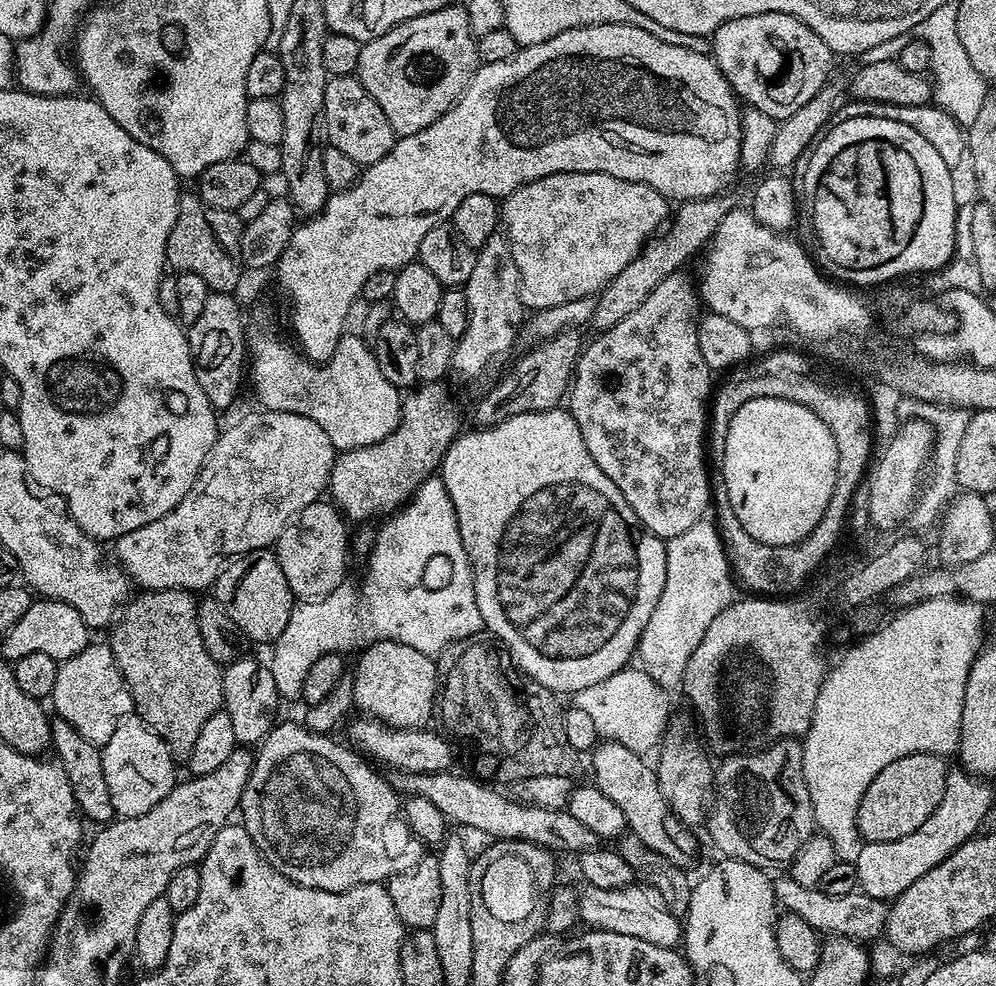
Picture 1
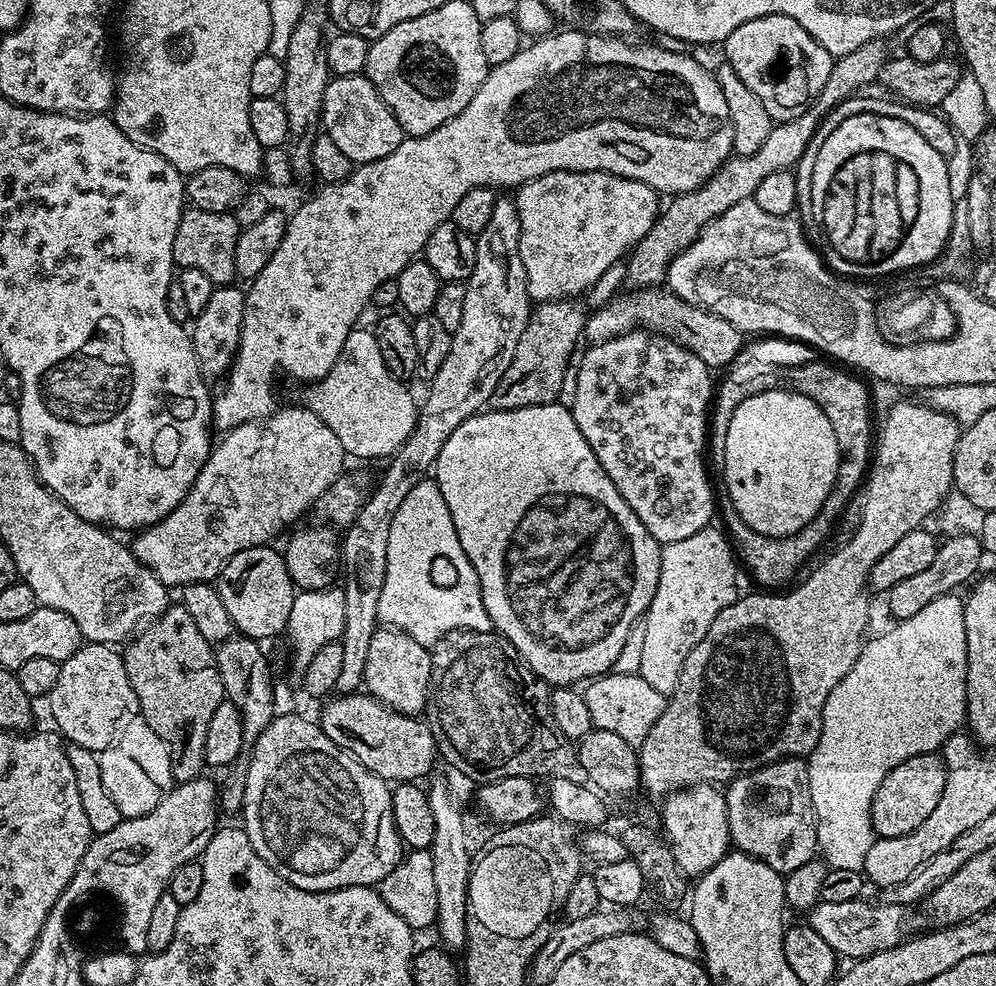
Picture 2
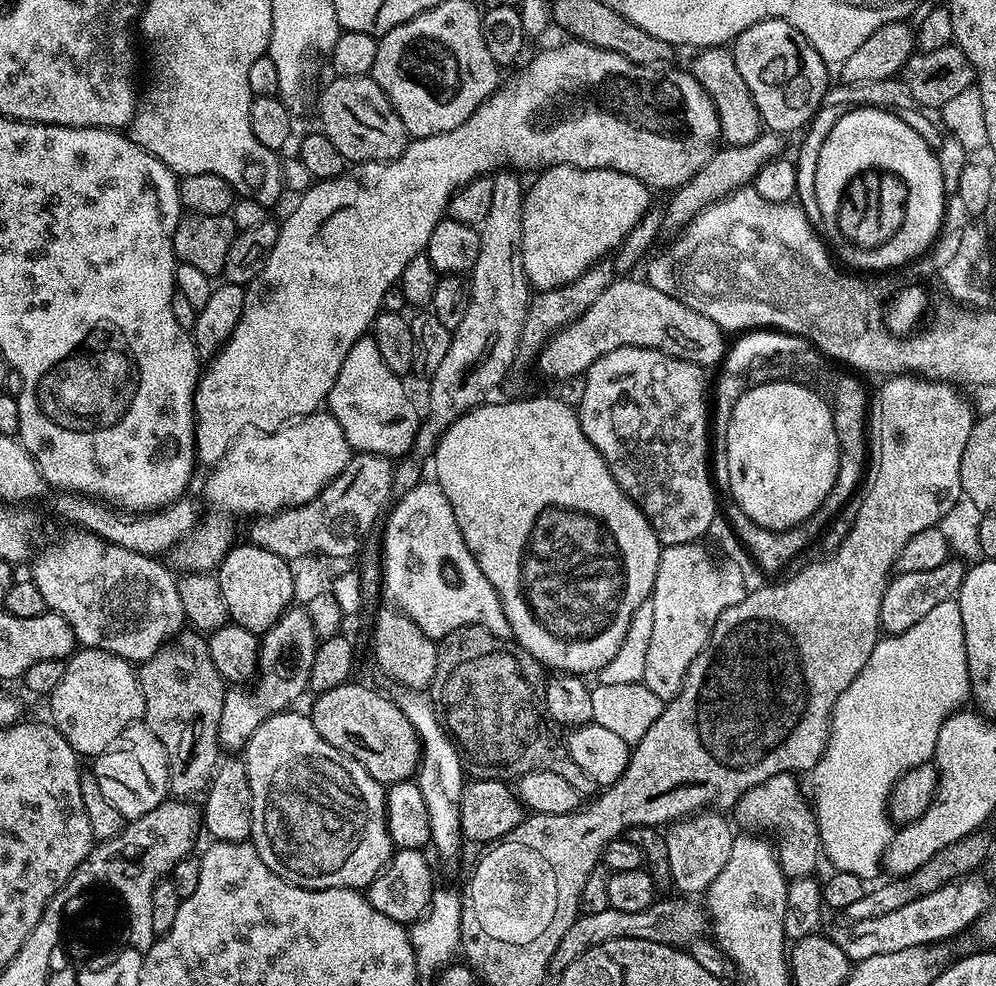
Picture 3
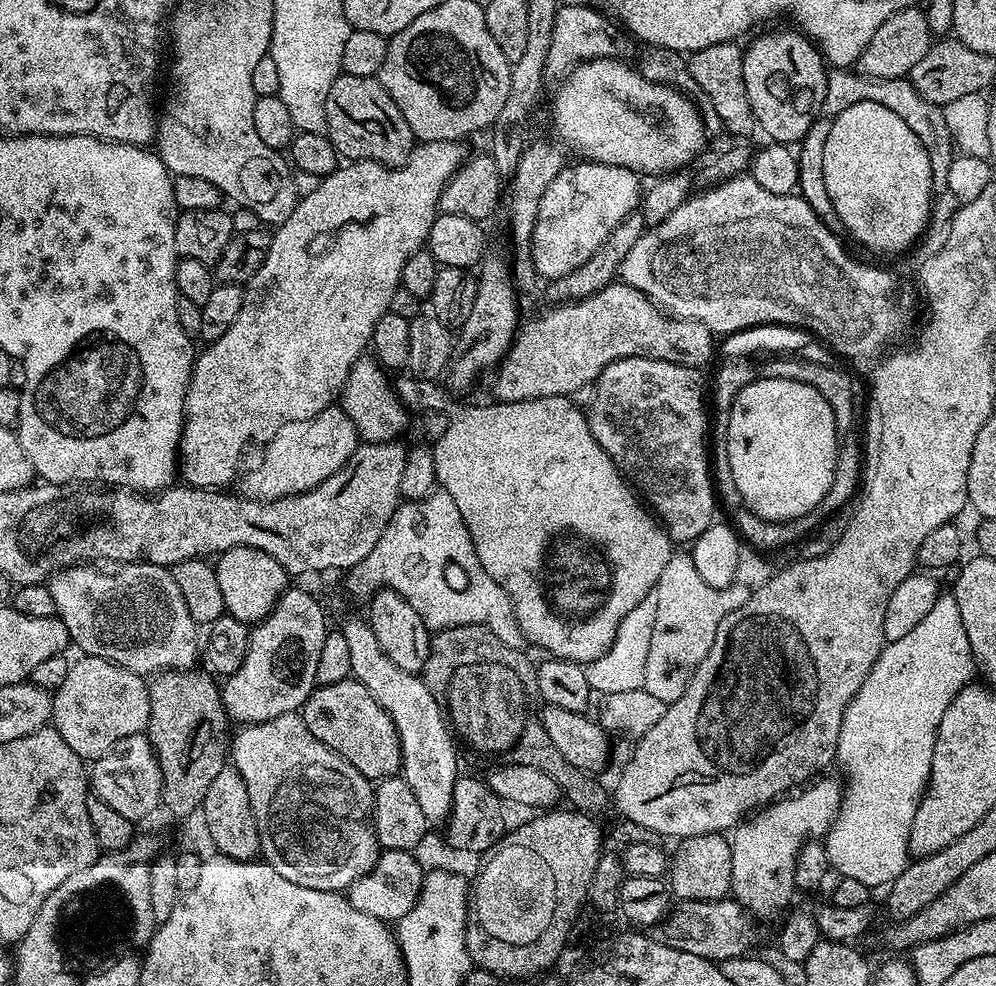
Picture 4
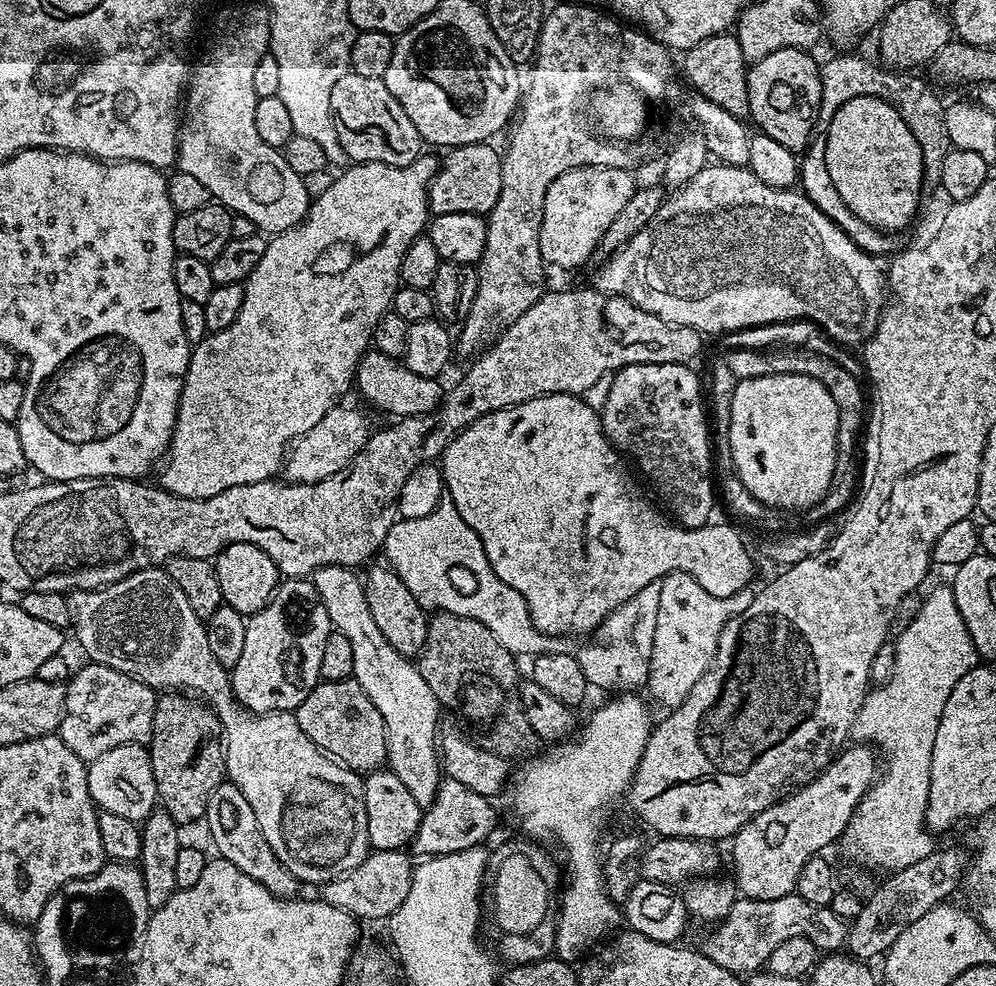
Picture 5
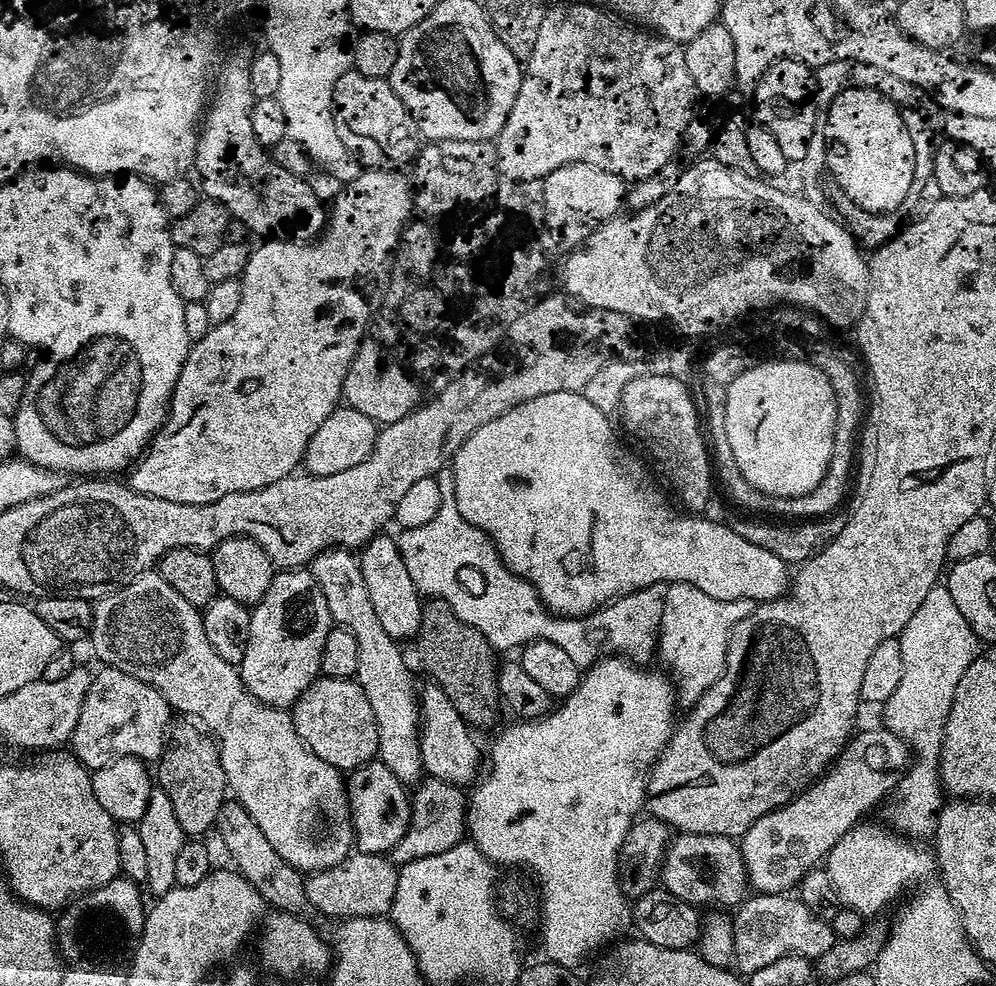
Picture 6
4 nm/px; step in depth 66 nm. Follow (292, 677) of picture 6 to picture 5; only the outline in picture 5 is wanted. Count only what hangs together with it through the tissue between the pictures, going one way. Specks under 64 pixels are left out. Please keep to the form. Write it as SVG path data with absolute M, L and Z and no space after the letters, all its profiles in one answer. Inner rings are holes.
M288 578L276 585L276 593L262 610L246 620L246 643L242 646L242 655L230 669L232 689L236 700L251 712L271 714L274 712L295 713L302 702L306 702L306 694L321 683L322 654L326 647L326 638L333 631L330 614L326 614L326 606L322 606L322 598L318 590L308 578Z

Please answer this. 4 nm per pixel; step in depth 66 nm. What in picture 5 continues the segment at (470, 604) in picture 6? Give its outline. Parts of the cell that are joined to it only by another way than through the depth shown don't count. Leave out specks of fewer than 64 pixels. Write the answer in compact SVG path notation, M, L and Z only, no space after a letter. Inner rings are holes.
M442 499L426 517L397 519L390 534L386 534L382 556L388 559L385 561L396 571L398 578L402 578L406 590L410 590L426 610L449 612L451 616L465 616L482 622L482 626L486 626L486 630L490 630L494 638L498 638L498 642L502 642L502 646L517 658L535 658L544 652L557 651L557 637L538 630L530 618L526 598L494 574L480 536L462 522L462 514L458 514L452 500ZM452 568L464 568L472 574L476 582L474 592L464 594L452 584L452 580L446 580L450 578ZM661 581L642 586L634 598L622 602L591 633L592 644L575 649L576 661L582 666L582 674L593 689L640 690L645 687L650 670L651 650L654 649L654 632L657 629L658 604L661 601Z

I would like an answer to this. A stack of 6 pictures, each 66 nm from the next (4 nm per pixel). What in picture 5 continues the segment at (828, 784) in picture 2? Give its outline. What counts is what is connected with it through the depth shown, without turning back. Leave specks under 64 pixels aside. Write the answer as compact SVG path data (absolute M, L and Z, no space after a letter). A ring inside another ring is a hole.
M951 587L936 588L928 597L923 597L916 616L900 634L896 640L892 677L884 688L873 687L869 691L852 724L855 739L879 749L883 763L885 760L888 765L885 768L883 765L882 775L862 802L858 802L838 841L838 848L844 851L846 859L872 868L885 868L888 874L914 866L914 862L926 858L938 847L924 822L930 798L934 734L938 734L938 722L950 690L954 690L962 674L978 663L976 647L966 630L966 622L962 622L962 614L958 614Z

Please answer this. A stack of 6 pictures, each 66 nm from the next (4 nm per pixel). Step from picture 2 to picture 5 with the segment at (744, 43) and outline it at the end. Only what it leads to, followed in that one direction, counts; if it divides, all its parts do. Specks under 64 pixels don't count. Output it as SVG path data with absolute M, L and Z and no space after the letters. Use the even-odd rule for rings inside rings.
M803 48L774 50L766 54L766 58L755 61L748 70L748 116L751 123L756 123L763 135L774 138L774 142L782 142L782 146L797 154L803 153L813 139L812 128L817 127L816 115L822 98L820 64L812 55Z

